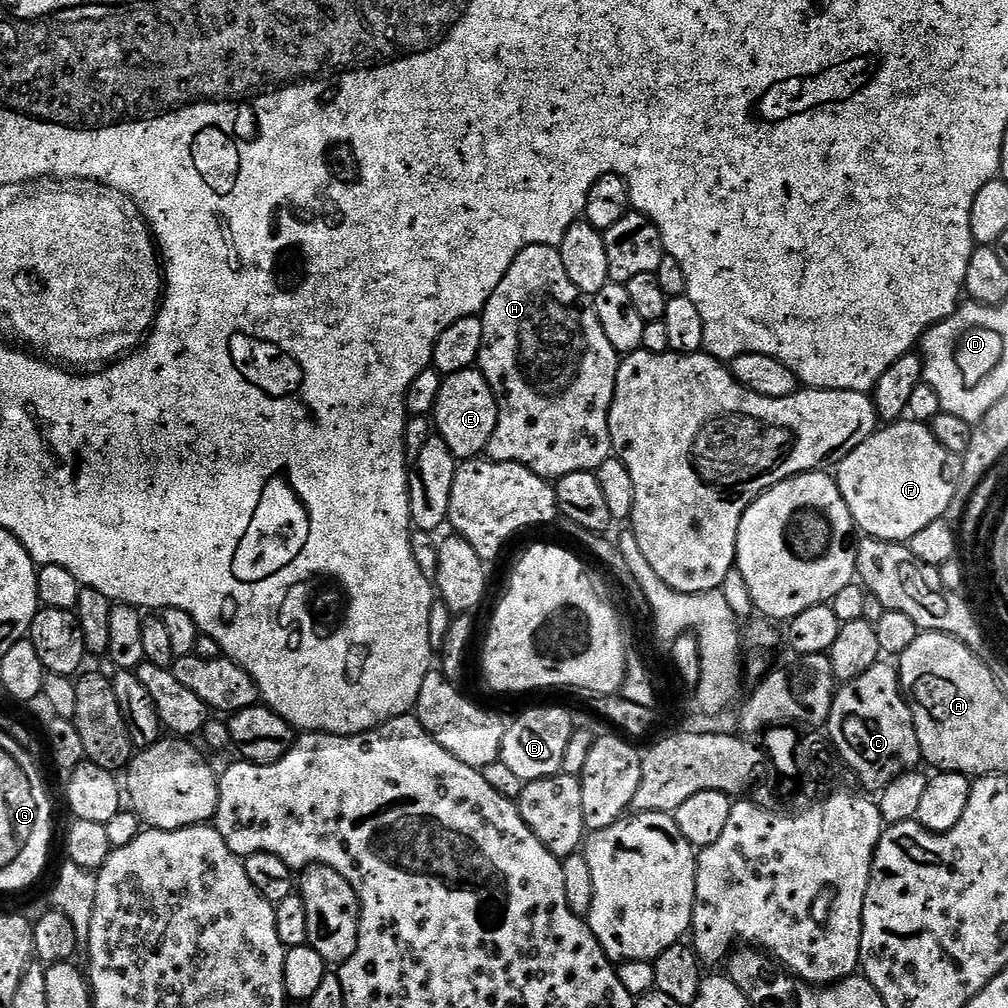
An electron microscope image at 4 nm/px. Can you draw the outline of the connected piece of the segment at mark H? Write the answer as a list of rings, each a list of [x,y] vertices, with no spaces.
[[[530,244],[522,249],[518,258],[514,258],[510,270],[506,270],[502,282],[498,282],[498,290],[490,294],[480,321],[482,322],[482,350],[478,361],[478,371],[492,387],[498,406],[498,422],[494,426],[494,434],[486,449],[487,459],[521,464],[549,482],[555,482],[566,474],[595,472],[602,466],[602,462],[606,462],[613,455],[608,419],[610,418],[610,406],[614,402],[614,386],[618,378],[622,356],[614,350],[614,346],[610,346],[602,330],[602,322],[598,322],[595,303],[580,292],[578,286],[574,286],[574,282],[570,282],[570,274],[566,274],[566,266],[562,266],[559,247],[551,244]]]

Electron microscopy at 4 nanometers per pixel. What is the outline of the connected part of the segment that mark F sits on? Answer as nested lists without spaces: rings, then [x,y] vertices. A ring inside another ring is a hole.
[[[904,418],[873,432],[870,438],[839,461],[837,468],[840,469],[835,469],[834,475],[836,485],[842,490],[842,498],[846,498],[846,506],[850,506],[852,521],[864,536],[872,536],[876,540],[911,542],[918,530],[947,517],[950,502],[954,502],[956,488],[960,485],[960,462],[961,457],[946,450],[946,446],[934,438],[929,425]]]

